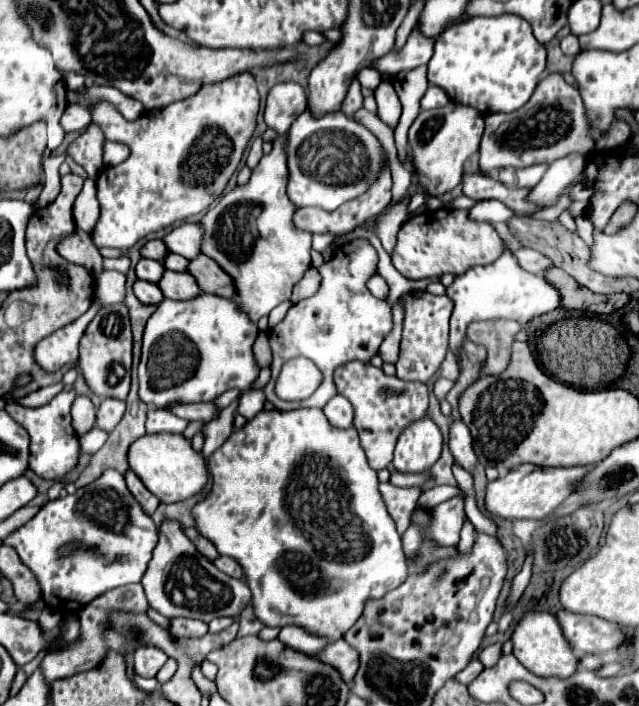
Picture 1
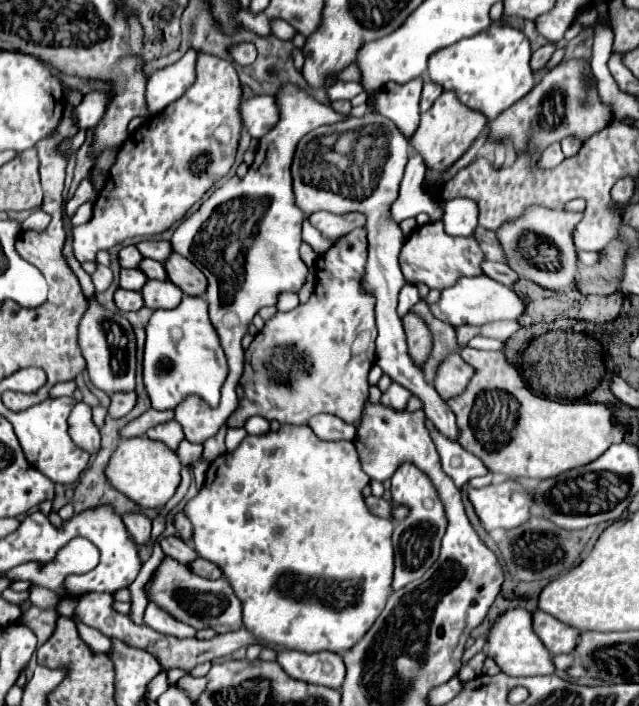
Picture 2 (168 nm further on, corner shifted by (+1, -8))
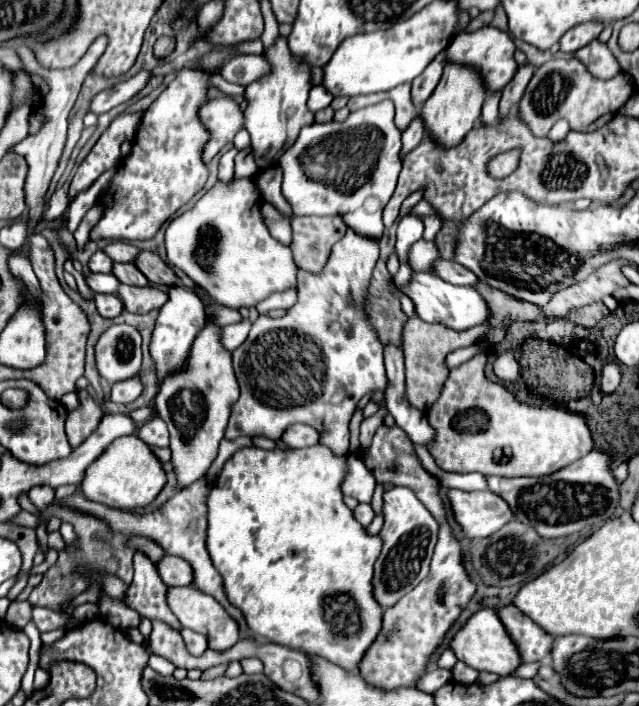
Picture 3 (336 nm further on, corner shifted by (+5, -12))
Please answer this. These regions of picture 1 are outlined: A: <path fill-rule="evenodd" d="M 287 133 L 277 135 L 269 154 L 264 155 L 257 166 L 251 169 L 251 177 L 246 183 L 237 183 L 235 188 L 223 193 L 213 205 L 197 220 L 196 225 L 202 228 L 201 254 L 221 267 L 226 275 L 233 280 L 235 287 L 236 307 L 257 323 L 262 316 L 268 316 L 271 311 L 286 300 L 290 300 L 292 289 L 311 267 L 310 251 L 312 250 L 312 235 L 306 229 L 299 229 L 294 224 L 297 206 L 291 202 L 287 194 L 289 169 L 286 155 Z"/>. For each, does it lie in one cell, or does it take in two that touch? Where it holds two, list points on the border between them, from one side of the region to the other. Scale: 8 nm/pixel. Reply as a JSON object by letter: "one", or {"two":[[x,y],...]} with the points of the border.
{"A":"one"}

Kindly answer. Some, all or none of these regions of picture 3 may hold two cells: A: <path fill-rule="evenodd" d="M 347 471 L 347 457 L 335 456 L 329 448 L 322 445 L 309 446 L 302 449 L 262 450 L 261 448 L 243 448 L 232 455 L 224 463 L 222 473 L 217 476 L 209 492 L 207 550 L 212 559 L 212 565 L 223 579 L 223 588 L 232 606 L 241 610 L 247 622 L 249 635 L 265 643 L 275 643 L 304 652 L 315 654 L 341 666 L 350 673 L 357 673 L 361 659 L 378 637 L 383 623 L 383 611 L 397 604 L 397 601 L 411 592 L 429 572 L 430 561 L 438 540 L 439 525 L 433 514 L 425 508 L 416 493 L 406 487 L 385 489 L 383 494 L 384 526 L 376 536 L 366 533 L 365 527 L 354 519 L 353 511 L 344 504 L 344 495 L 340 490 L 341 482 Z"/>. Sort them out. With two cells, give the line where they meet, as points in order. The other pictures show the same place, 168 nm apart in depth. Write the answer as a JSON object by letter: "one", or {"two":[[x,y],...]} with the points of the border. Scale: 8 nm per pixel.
{"A":{"two":[[377,534],[380,539],[381,548],[372,566],[371,587],[372,597],[384,609]]}}

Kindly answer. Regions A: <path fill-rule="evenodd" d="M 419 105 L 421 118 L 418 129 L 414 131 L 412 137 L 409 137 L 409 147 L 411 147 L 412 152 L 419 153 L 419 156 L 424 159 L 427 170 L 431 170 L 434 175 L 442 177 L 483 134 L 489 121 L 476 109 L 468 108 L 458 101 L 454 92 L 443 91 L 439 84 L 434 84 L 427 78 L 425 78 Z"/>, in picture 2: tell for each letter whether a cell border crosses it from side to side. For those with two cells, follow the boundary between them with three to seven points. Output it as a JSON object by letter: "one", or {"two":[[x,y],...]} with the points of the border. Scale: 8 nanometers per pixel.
{"A":{"two":[[443,91],[433,104],[421,113]]}}

